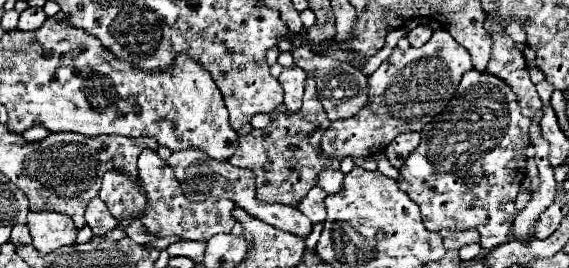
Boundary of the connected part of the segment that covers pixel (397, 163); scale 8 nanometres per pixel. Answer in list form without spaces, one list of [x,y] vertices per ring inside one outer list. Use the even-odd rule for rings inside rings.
[[[407,132],[407,134],[397,136],[397,140],[393,140],[393,144],[389,144],[383,154],[391,162],[391,166],[401,168],[405,164],[407,156],[417,148],[417,144],[419,144],[419,134],[417,132]]]

